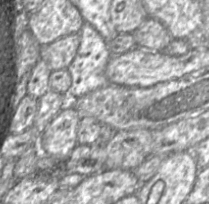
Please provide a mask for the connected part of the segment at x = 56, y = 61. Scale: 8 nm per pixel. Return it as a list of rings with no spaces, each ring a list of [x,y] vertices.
[[[80,34],[64,36],[50,44],[41,45],[40,59],[51,71],[67,69],[76,56],[80,44]]]

